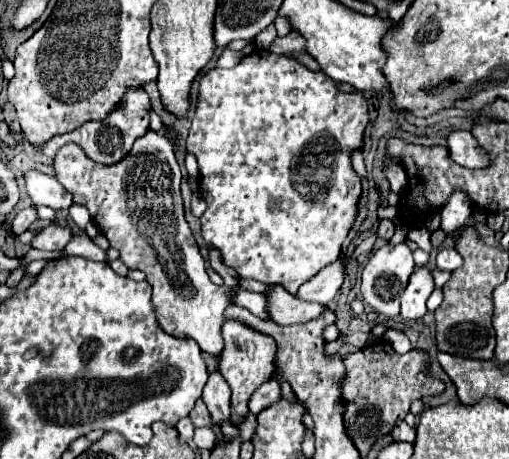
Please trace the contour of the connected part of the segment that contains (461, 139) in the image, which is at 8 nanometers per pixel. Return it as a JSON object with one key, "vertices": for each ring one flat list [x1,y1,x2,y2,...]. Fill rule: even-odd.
{"vertices":[[455,131,447,137,449,155,455,163,467,169,485,169,491,165,491,157,487,151,475,141,469,131]]}

